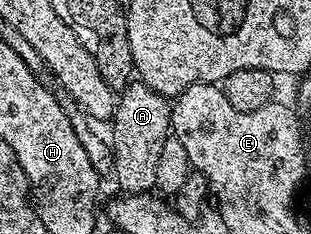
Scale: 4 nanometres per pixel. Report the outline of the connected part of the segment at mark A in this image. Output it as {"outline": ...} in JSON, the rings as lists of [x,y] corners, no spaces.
{"outline":[[[141,80],[132,81],[118,95],[115,117],[110,119],[110,147],[114,153],[113,175],[123,194],[146,194],[155,190],[157,159],[171,134],[171,102]]]}

